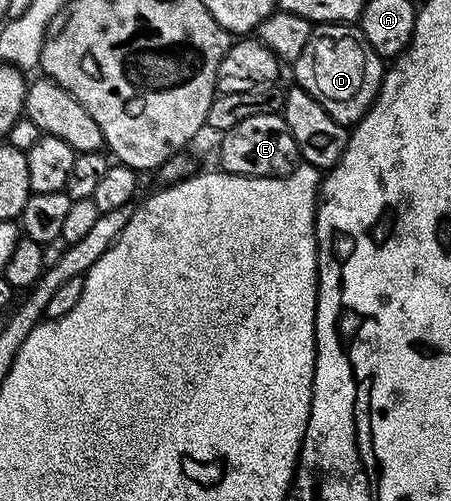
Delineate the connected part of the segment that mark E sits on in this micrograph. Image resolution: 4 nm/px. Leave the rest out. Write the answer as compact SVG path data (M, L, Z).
M255 114L252 118L243 118L243 122L231 126L231 130L220 133L221 149L217 152L220 171L229 172L232 176L290 176L302 163L299 146L295 146L295 138L291 138L291 130L287 126L284 115Z

